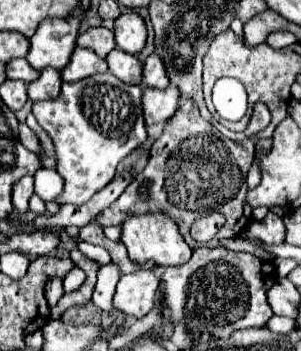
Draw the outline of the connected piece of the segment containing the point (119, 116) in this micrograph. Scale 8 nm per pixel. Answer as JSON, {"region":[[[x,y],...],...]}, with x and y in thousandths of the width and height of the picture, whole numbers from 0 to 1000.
{"region":[[[375,208],[209,236],[196,276],[110,293],[110,328],[176,402],[183,481],[216,516],[209,550],[183,573],[196,584],[276,584],[296,573],[309,550],[342,538],[382,504],[389,470],[488,396],[468,248],[415,242]]]}

